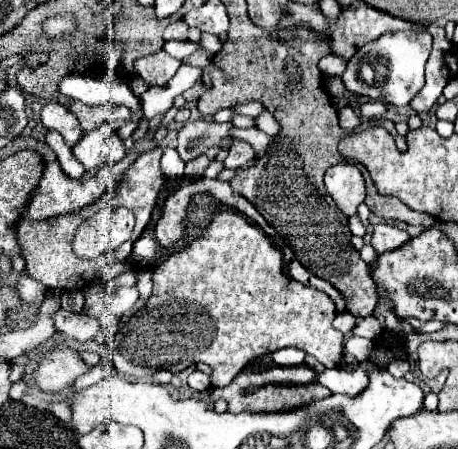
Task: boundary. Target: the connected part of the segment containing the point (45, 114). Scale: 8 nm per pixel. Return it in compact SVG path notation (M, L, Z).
M55 101L45 103L45 107L41 111L41 121L47 131L57 131L69 147L79 143L79 139L83 137L83 131L79 127L79 121L75 119L75 115L69 113L67 107L63 107Z

